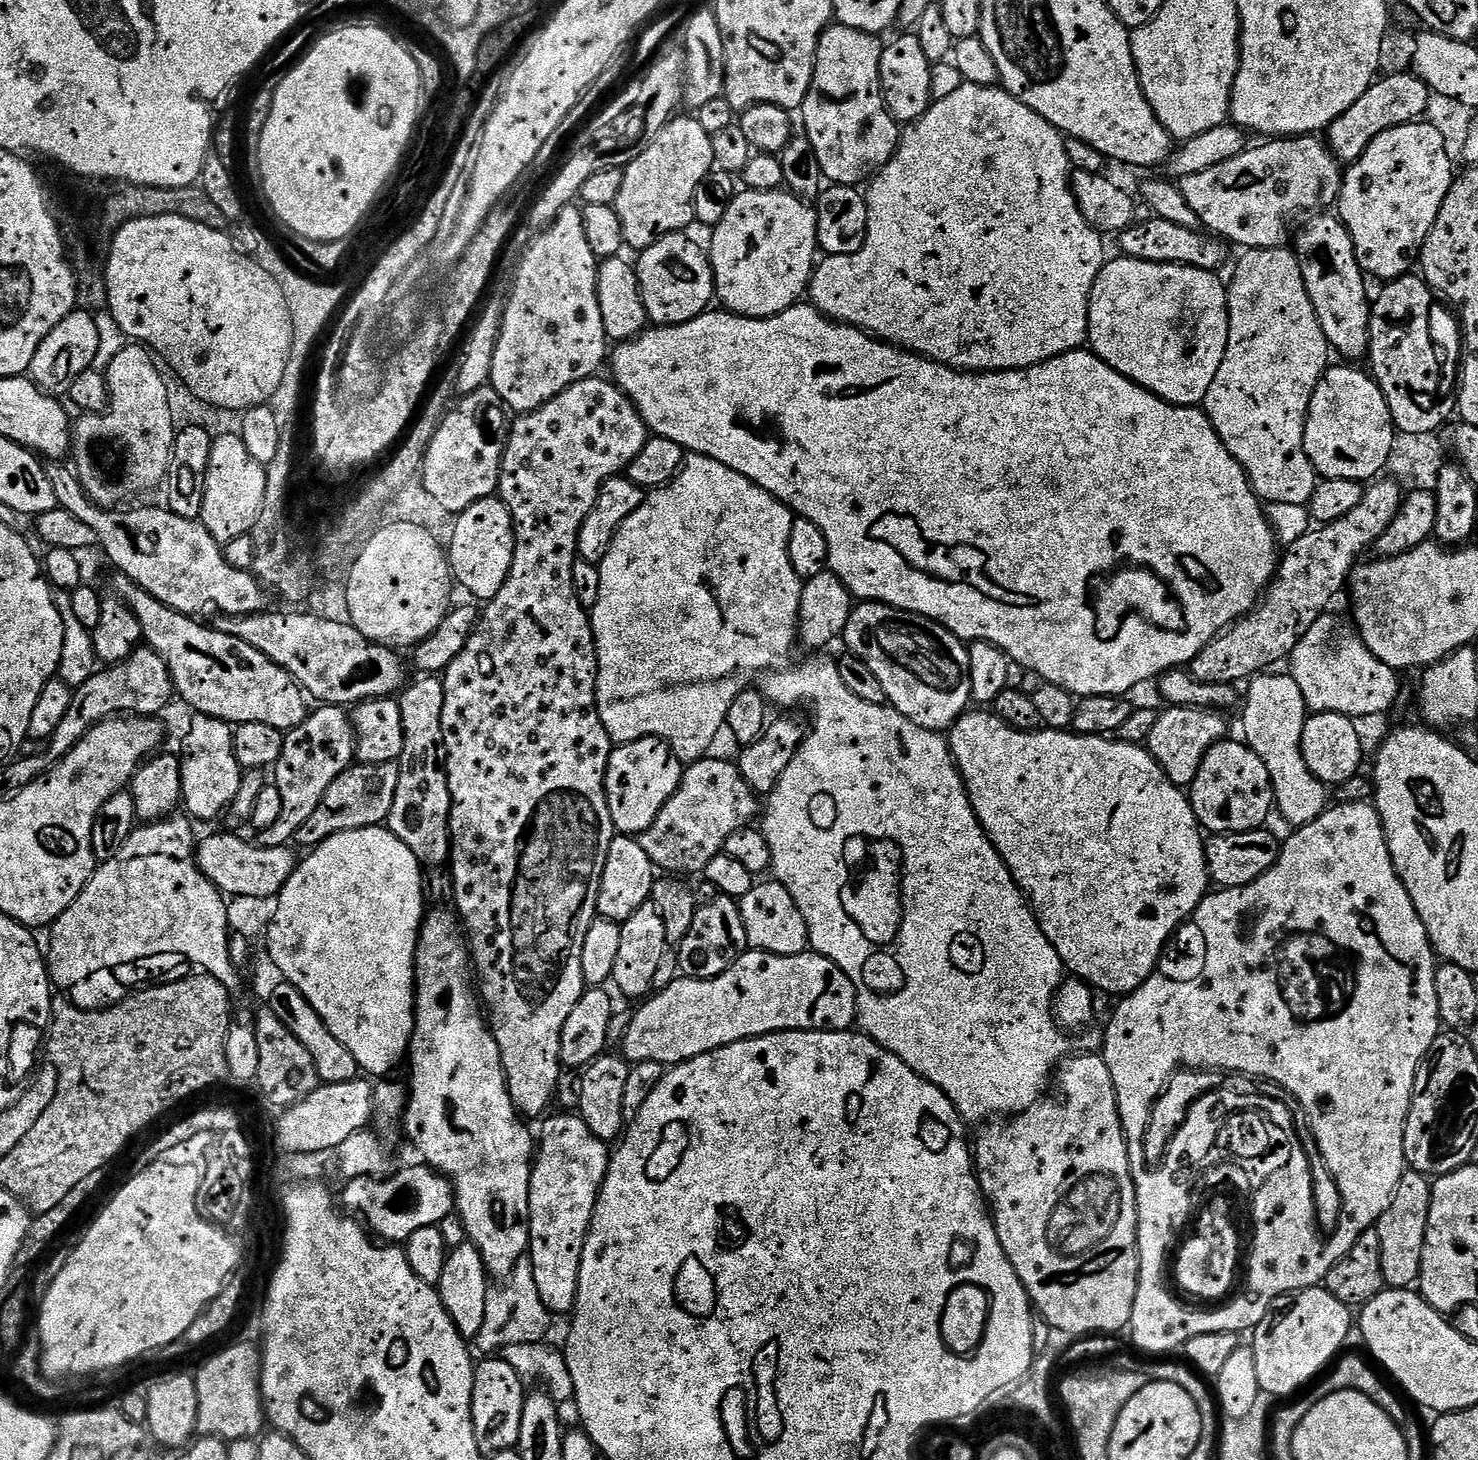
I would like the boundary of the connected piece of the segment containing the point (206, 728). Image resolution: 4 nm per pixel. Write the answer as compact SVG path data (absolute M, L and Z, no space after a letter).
M213 716L191 717L192 725L184 736L184 752L180 756L182 774L182 808L193 821L216 820L230 808L238 794L242 769L234 754L233 725Z

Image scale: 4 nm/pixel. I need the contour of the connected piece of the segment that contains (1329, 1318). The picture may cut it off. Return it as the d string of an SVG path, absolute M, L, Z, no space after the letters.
M1323 1286L1304 1288L1273 1300L1266 1318L1258 1322L1250 1336L1261 1393L1288 1398L1299 1393L1303 1384L1311 1385L1341 1355L1340 1347L1347 1342L1351 1328L1353 1331L1353 1309L1338 1302Z

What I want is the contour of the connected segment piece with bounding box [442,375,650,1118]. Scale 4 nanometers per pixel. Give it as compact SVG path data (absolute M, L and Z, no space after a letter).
M599 375L592 376L589 380L583 380L582 382L574 382L566 390L562 390L562 394L558 394L554 398L550 398L550 402L546 402L538 410L533 412L526 412L517 415L515 419L511 421L510 431L508 433L508 442L504 446L504 457L502 458L502 470L500 471L500 486L498 489L499 499L503 500L504 504L510 510L512 515L512 528L516 531L516 549L514 550L514 562L510 566L510 574L506 578L506 582L502 586L502 590L498 590L498 594L493 600L487 601L486 607L488 608L479 617L476 629L472 632L472 637L466 642L466 646L462 650L462 654L458 654L458 658L454 658L454 662L449 668L444 669L442 673L442 679L444 681L444 705L442 706L442 734L444 735L444 749L446 750L446 758L444 759L444 766L448 770L448 789L452 795L452 816L448 819L448 826L450 829L450 865L452 864L452 892L456 895L456 904L454 903L455 911L458 913L459 919L462 921L463 931L466 933L466 943L470 949L470 964L474 969L475 979L478 981L478 996L482 1001L483 1007L486 1009L486 1019L492 1029L494 1038L498 1042L498 1050L500 1051L500 1061L504 1067L504 1077L508 1083L508 1093L512 1099L512 1105L520 1113L521 1117L529 1118L528 1116L540 1116L543 1117L545 1113L549 1111L548 1103L556 1096L556 1087L560 1084L560 1072L562 1073L562 1065L560 1063L560 1043L562 1042L562 1026L566 1026L566 1018L570 1018L570 1010L574 1010L574 1006L578 1006L578 1002L583 998L586 985L582 978L582 942L586 942L586 930L590 930L592 921L597 919L596 903L598 902L598 890L600 889L600 883L602 882L602 870L606 866L606 858L608 857L608 851L610 850L610 842L614 835L614 829L612 827L612 819L610 818L610 806L608 805L608 799L606 798L606 790L604 789L604 775L606 774L606 766L608 765L608 759L613 750L612 740L606 734L606 726L602 726L602 718L598 714L598 706L596 705L596 675L598 674L598 662L596 661L596 643L594 642L594 634L592 633L592 621L589 613L578 602L578 598L574 594L574 566L578 559L578 553L576 551L576 543L578 542L578 534L580 533L580 527L582 522L586 522L586 514L590 514L590 510L594 506L594 502L598 498L600 488L604 485L611 476L618 476L627 473L630 462L634 462L634 458L638 458L638 454L642 454L642 446L646 446L646 442L650 438L648 431L648 425L645 424L644 419L640 416L640 411L634 406L634 402L621 388L619 388L615 382L611 379L605 378L600 380Z

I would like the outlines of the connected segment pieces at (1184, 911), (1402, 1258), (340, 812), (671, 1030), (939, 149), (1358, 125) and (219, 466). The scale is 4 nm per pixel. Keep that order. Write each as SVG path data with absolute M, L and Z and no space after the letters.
M976 711L980 712L965 712L952 725L947 742L960 777L964 779L964 788L968 792L978 822L1003 858L1016 887L1023 892L1024 899L1036 915L1042 934L1046 934L1054 950L1058 950L1065 969L1097 993L1113 992L1116 998L1123 997L1157 971L1168 941L1210 891L1208 863L1204 853L1206 840L1202 835L1200 823L1196 821L1191 799L1186 795L1185 789L1168 781L1168 775L1162 770L1160 763L1148 753L1147 747L1127 744L1118 738L1108 736L1082 736L1079 732L1071 730L1023 732L1014 730L1006 722L1002 722L1002 718L998 718L995 711Z
M1405 1170L1398 1182L1398 1190L1394 1190L1390 1206L1375 1225L1378 1238L1382 1238L1382 1278L1387 1287L1412 1288L1420 1279L1432 1186L1433 1181L1421 1172Z
M399 763L377 764L375 766L353 766L341 776L330 782L330 790L326 790L326 798L310 814L310 819L298 830L295 843L301 844L304 850L319 846L334 834L342 834L359 828L375 828L383 825L390 814L390 806L394 806L394 794L398 794Z
M749 950L741 954L720 976L709 980L679 978L660 993L649 995L632 1016L624 1032L622 1055L633 1065L658 1062L665 1066L685 1064L690 1058L718 1050L751 1036L771 1032L843 1032L856 1020L856 987L854 982L830 958L806 950L797 956L779 956Z
M963 84L962 86L958 86L955 94L950 94L941 100L933 100L929 104L928 109L917 120L911 121L901 131L900 144L896 147L896 153L892 155L890 162L886 162L884 168L880 169L879 172L871 177L870 183L866 188L864 201L868 207L868 233L866 234L866 242L862 246L862 250L858 250L858 254L850 254L849 256L825 255L817 263L812 273L812 282L808 285L806 296L812 307L817 308L822 315L829 316L831 320L837 320L840 324L848 324L852 328L860 328L862 331L889 344L894 344L898 348L914 352L918 356L925 356L927 360L934 360L938 364L945 364L951 368L959 368L963 371L974 373L1005 372L1006 370L1014 370L1015 368L1029 368L1035 364L1046 362L1058 354L1066 354L1067 352L1083 349L1088 344L1088 303L1090 302L1090 294L1092 293L1094 282L1106 263L1106 255L1104 256L1105 237L1097 232L1095 228L1088 225L1086 218L1082 214L1082 210L1076 205L1076 199L1072 193L1068 146L1065 137L1054 125L1046 122L1046 118L1042 118L1034 110L1030 110L1030 106L1018 102L1018 98L1014 98L1009 92L1004 91L1003 87Z
M1411 71L1383 76L1373 82L1366 94L1362 94L1362 98L1358 98L1358 102L1354 102L1354 106L1350 106L1350 110L1346 110L1346 114L1339 116L1326 130L1328 151L1341 165L1351 166L1364 153L1366 146L1370 146L1370 142L1378 138L1378 134L1394 126L1417 123L1423 117L1420 115L1428 108L1430 93L1426 82L1422 82Z
M226 434L213 439L210 450L210 466L206 470L206 490L200 511L200 523L210 530L210 534L221 545L226 545L234 538L242 538L251 533L258 522L265 501L267 474L265 465L250 458L246 442L240 435Z

